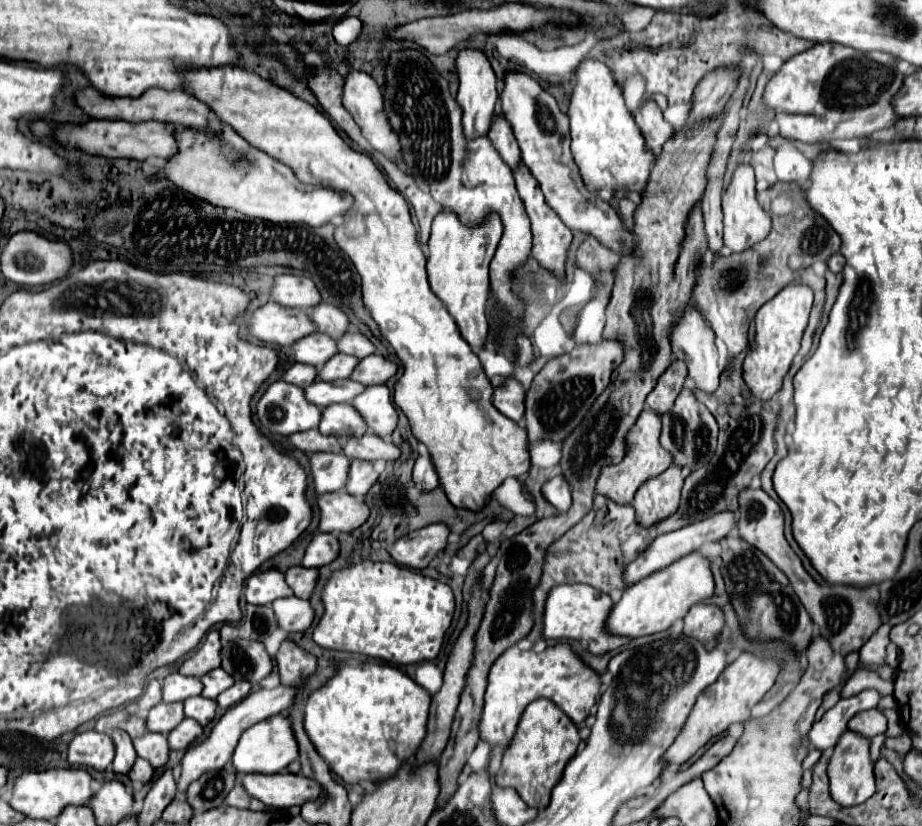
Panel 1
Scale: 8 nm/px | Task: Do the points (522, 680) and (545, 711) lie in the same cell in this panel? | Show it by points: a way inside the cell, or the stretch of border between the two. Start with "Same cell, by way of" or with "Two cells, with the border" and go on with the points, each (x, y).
Two cells, with the border (503, 748), (509, 745), (511, 739), (513, 739), (523, 711), (535, 699), (549, 698), (578, 726)

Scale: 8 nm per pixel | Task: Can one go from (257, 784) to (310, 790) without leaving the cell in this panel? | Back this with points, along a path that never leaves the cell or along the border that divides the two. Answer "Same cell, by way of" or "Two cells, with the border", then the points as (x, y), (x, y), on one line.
Same cell, by way of (281, 793)

